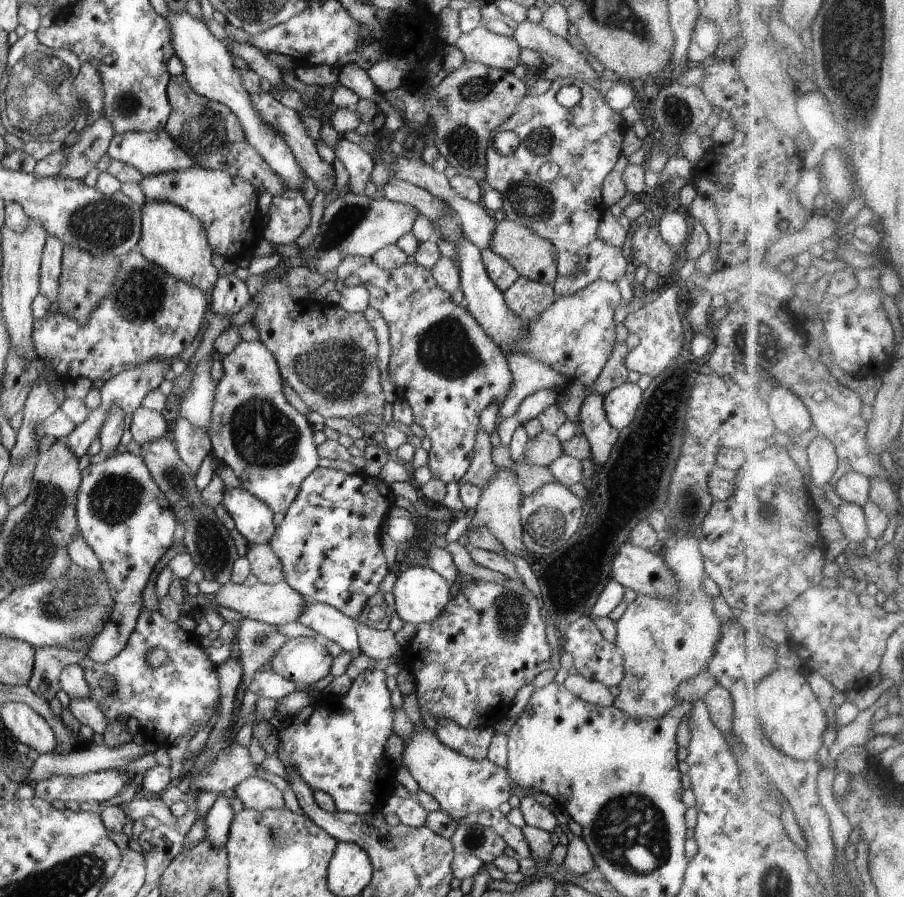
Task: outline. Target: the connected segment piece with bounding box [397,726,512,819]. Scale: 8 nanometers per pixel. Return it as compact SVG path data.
M414 726L410 742L404 742L402 761L397 768L399 765L410 772L420 790L434 797L440 809L455 819L474 812L498 809L512 795L507 768L500 768L487 758L474 760L448 748L426 726L422 730Z

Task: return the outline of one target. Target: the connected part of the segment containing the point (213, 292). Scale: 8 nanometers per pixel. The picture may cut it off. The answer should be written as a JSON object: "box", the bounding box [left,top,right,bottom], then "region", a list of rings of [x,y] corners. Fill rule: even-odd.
{"box":[207,273,251,317],"region":[[[234,273],[219,276],[207,293],[211,312],[231,317],[251,300],[248,287]]]}

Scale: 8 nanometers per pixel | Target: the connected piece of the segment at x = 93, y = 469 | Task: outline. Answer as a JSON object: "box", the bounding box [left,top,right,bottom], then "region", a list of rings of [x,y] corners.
{"box":[75,451,180,664],"region":[[[128,451],[118,456],[107,456],[97,464],[90,463],[81,471],[81,475],[75,506],[79,534],[99,558],[106,582],[110,586],[110,596],[114,600],[109,624],[105,625],[104,630],[92,640],[92,646],[88,650],[90,660],[104,664],[124,650],[143,608],[142,590],[148,584],[155,564],[158,564],[164,553],[172,546],[174,530],[180,522],[141,456]]]}

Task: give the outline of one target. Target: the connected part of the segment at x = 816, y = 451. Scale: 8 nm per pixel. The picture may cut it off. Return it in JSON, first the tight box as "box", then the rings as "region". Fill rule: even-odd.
{"box":[808,434,841,486],"region":[[[820,434],[808,447],[811,474],[818,486],[828,486],[838,472],[841,458],[836,444],[826,436]]]}

